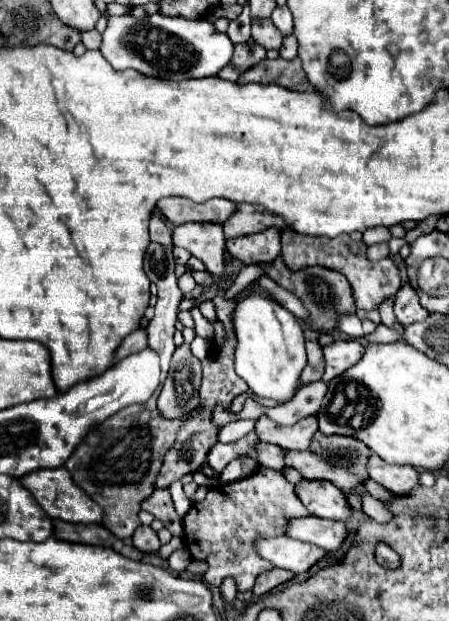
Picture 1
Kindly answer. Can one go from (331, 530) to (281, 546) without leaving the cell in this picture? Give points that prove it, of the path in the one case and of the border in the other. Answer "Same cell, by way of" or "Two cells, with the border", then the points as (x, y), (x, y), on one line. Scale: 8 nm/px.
Two cells, with the border (285, 534), (289, 537), (292, 537), (293, 539), (298, 539), (299, 541), (306, 541), (307, 543), (318, 545), (327, 553)

